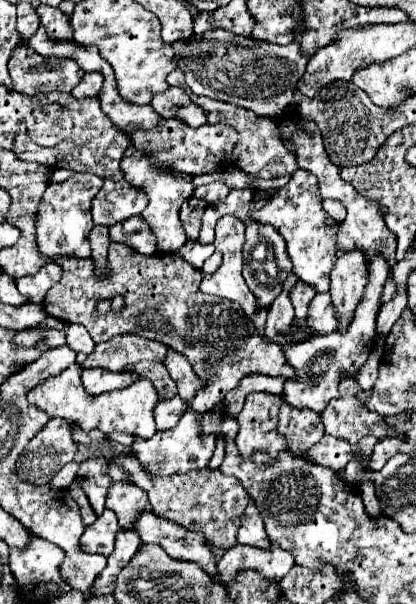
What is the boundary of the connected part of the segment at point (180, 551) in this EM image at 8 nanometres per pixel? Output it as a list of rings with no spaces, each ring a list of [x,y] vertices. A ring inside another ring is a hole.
[[[143,511],[137,517],[139,521],[135,521],[135,529],[143,543],[159,543],[173,559],[193,561],[209,575],[217,571],[215,559],[201,533],[187,531],[185,527],[161,519],[151,511]]]

